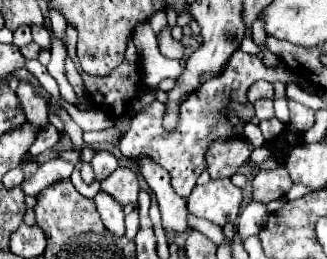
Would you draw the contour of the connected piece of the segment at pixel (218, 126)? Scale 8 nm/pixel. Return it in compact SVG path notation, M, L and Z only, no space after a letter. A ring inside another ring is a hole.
M238 50L230 60L230 66L226 66L220 78L212 78L210 82L204 82L202 90L198 90L198 94L192 94L182 104L180 124L174 134L166 134L166 130L160 128L166 106L162 102L152 102L148 108L144 108L132 118L130 130L124 134L120 142L120 152L126 158L148 156L150 160L158 162L158 166L162 166L170 174L170 184L174 192L180 194L182 198L188 198L196 184L196 178L208 168L206 152L210 144L216 140L230 142L242 138L244 126L254 118L254 104L248 102L246 92L258 80L286 82L286 78L282 76L282 68L266 68L258 56L250 56Z

